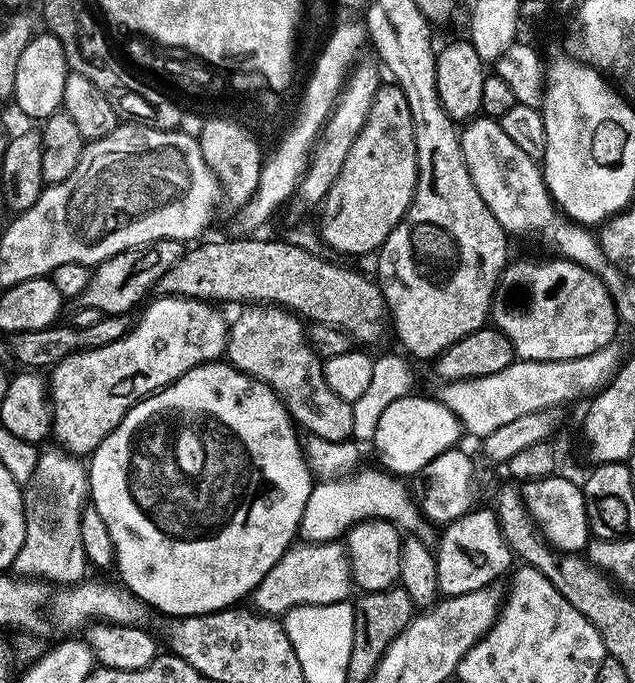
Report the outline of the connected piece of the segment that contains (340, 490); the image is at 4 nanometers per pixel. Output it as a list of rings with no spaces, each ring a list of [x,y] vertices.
[[[361,467],[351,475],[336,479],[325,479],[312,489],[306,502],[306,510],[300,519],[299,535],[305,541],[324,544],[328,541],[339,541],[349,528],[361,520],[388,520],[405,533],[425,542],[431,541],[433,525],[420,515],[417,501],[408,493],[403,479],[391,472],[374,468]]]

